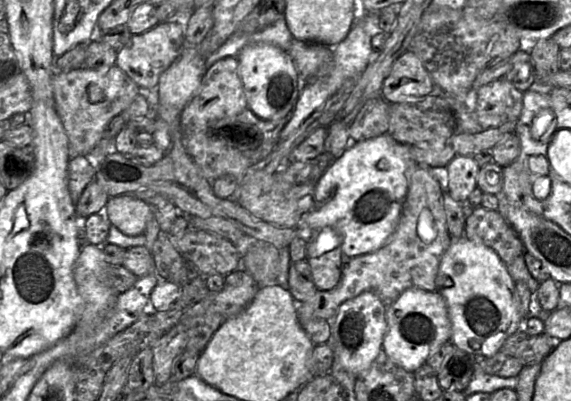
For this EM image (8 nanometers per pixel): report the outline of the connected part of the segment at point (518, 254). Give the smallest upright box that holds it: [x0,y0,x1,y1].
[463,206,539,295]

